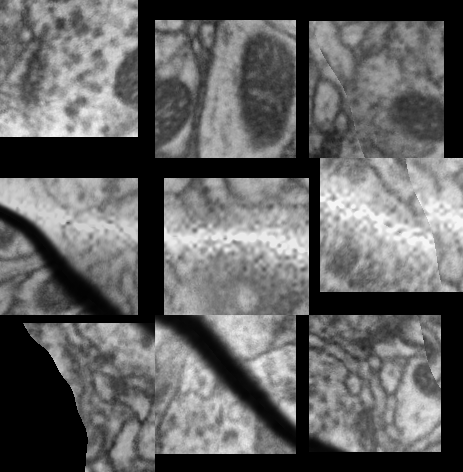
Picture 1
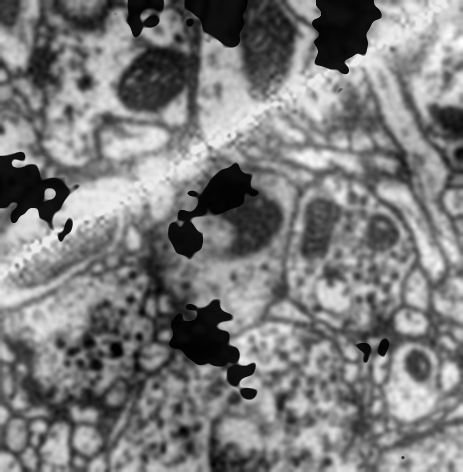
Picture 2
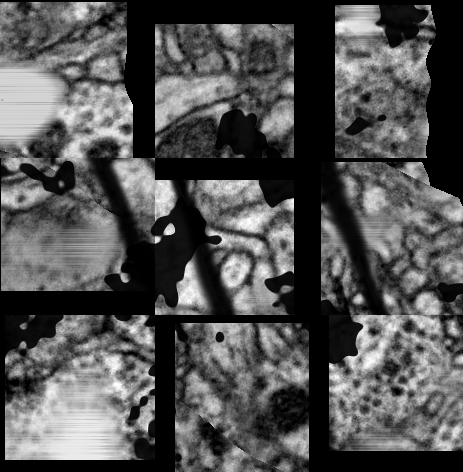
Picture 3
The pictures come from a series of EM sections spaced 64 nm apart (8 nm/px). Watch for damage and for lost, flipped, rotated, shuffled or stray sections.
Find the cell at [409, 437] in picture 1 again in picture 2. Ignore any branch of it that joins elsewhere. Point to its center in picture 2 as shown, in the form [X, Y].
[411, 394]

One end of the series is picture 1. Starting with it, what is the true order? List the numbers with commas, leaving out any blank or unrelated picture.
1, 2, 3

